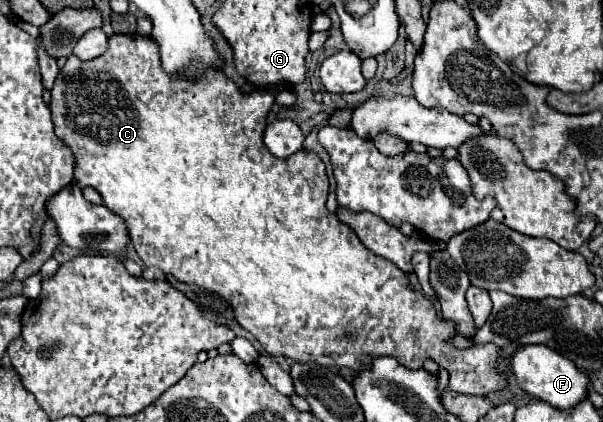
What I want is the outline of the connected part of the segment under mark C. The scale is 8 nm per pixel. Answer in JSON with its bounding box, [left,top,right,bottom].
[52,35,506,395]

